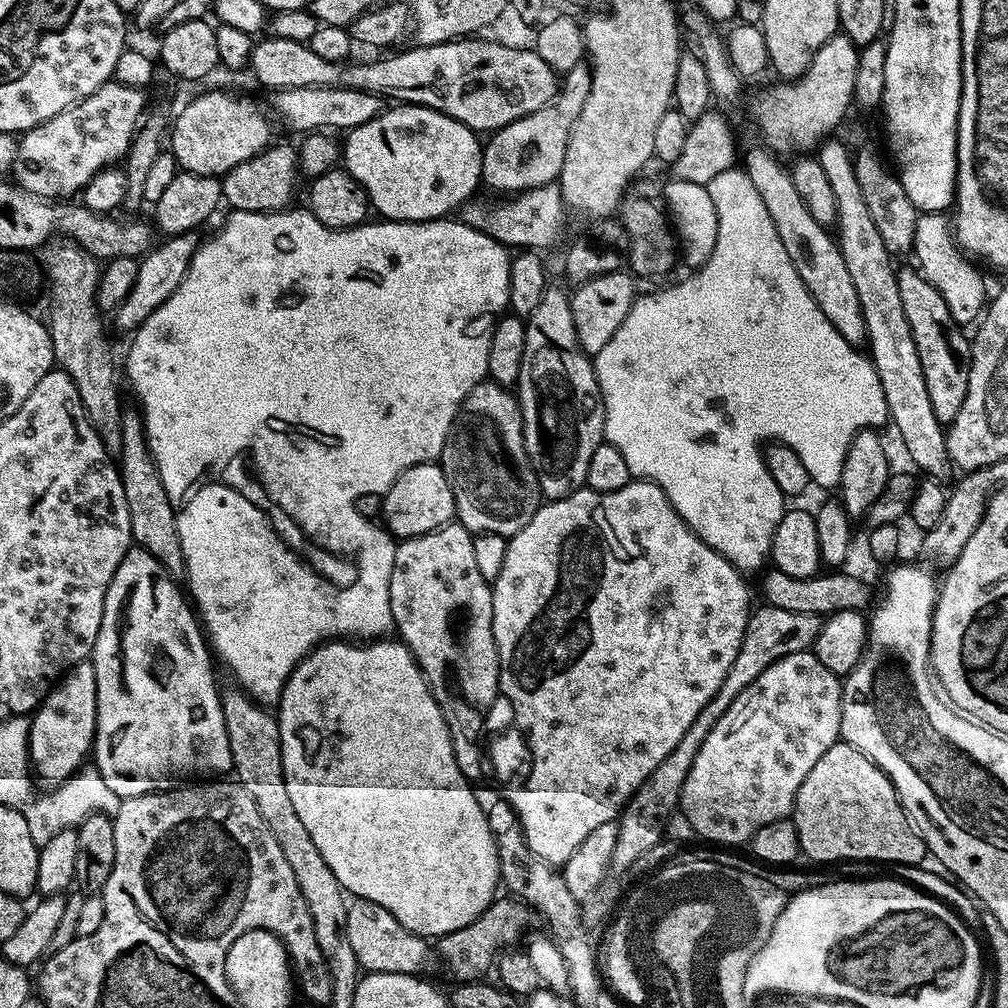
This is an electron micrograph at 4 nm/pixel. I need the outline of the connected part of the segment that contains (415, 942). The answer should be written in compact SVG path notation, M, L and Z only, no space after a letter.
M357 899L348 904L346 932L349 934L351 949L357 955L359 967L365 973L423 973L424 963L428 960L428 948L430 952L429 941L406 930L406 926L402 926L402 922L398 922L394 914L390 914L390 910L382 910L382 906L366 899Z

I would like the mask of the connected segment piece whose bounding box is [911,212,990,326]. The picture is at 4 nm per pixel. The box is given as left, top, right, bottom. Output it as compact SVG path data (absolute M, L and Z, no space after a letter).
M921 213L916 219L911 249L919 262L916 264L917 269L938 290L938 294L942 294L942 299L946 302L946 310L950 310L953 324L975 325L989 303L990 291L988 292L987 286L984 285L979 270L975 268L977 265L958 247L953 221L943 213Z

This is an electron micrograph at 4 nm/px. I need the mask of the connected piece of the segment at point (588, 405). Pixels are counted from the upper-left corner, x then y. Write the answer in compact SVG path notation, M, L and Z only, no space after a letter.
M555 286L545 288L542 302L538 302L538 306L534 306L534 310L527 316L524 329L526 350L522 353L522 370L514 385L514 392L522 410L524 445L538 478L541 497L545 501L561 500L585 487L590 457L600 444L605 443L604 401L600 398L593 357L587 356L578 342L578 334L574 330L572 302L567 291L564 293Z

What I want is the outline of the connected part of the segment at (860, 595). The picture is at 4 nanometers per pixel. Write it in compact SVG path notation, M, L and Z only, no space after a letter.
M769 567L759 577L760 592L764 595L763 603L778 606L778 610L791 610L794 614L814 614L821 618L827 618L834 612L863 613L873 603L871 590L858 577L840 571L844 570L828 570L828 573L825 571L810 578L790 578L790 574L782 574L782 570Z

